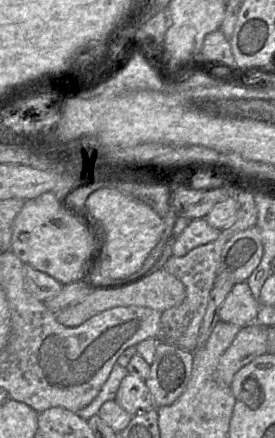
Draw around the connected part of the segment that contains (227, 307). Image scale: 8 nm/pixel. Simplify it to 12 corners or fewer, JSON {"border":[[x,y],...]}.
{"border":[[247,281],[236,283],[219,320],[244,327],[259,308]]}

